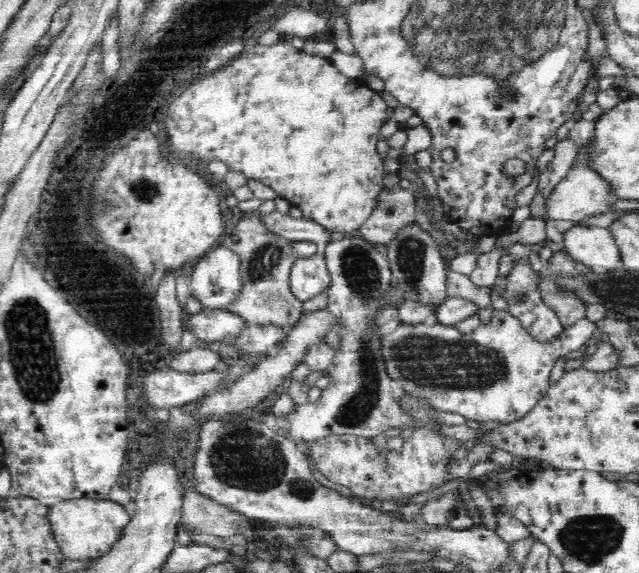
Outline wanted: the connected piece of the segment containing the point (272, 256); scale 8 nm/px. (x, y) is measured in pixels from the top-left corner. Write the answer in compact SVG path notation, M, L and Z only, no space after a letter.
M258 213L245 215L236 224L236 226L229 226L225 235L221 237L219 245L236 252L241 258L241 274L243 277L244 287L243 292L238 300L234 300L226 311L232 311L240 317L244 317L248 323L258 324L273 324L280 325L294 325L300 320L300 317L305 312L303 309L303 302L294 296L291 292L291 269L297 260L297 255L292 249L292 244L286 238L274 234L270 228L265 224Z

